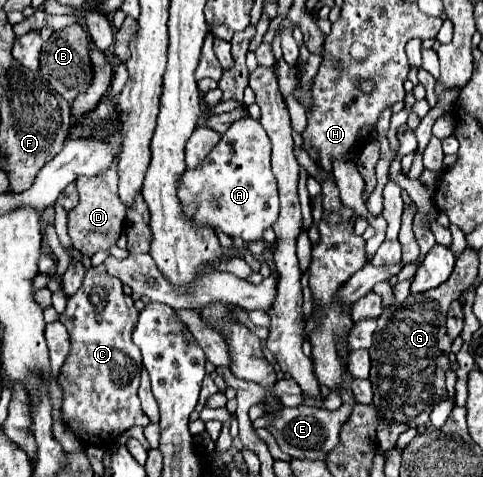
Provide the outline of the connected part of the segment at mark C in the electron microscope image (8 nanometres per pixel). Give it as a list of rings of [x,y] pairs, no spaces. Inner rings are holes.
[[[105,266],[87,270],[83,286],[67,298],[67,310],[59,316],[71,336],[69,356],[57,376],[63,390],[61,420],[87,442],[111,446],[131,426],[149,424],[137,396],[141,352],[131,340],[137,316],[133,298],[123,292],[121,280],[107,274]]]

